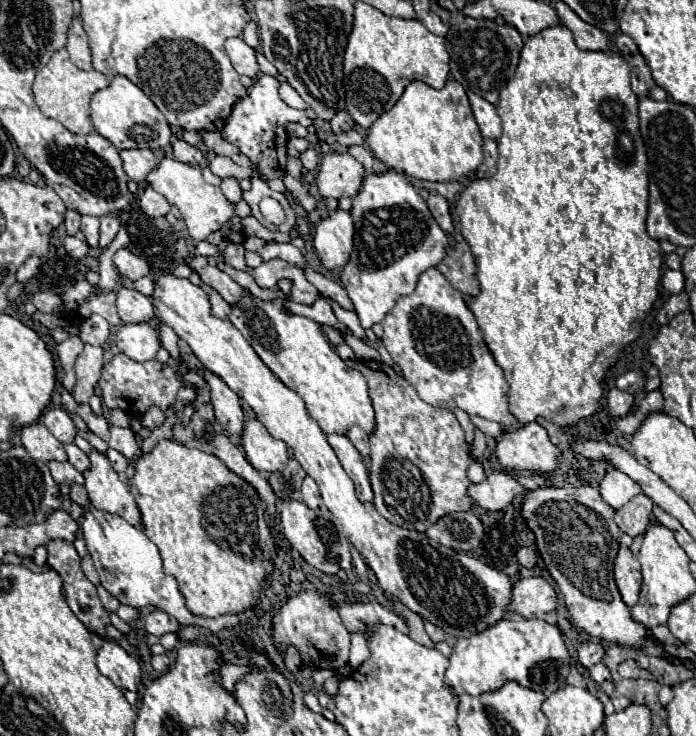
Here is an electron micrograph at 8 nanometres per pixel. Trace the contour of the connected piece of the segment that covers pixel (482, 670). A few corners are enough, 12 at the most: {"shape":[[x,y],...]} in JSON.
{"shape":[[504,619],[458,639],[444,685],[548,693],[572,657],[556,625]]}

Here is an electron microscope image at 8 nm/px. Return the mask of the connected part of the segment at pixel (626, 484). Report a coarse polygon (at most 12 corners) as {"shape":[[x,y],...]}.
{"shape":[[610,467],[600,481],[600,495],[620,509],[640,491],[626,473]]}

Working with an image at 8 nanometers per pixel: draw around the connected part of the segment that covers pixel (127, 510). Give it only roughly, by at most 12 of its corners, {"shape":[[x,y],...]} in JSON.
{"shape":[[88,453],[90,503],[142,527],[136,501],[108,455]]}

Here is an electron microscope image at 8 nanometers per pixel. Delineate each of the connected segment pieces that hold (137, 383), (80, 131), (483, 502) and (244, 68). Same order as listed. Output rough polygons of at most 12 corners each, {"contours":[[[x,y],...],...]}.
{"contours":[[[118,353],[98,387],[108,409],[174,403],[182,381],[154,359]],[[66,49],[36,73],[32,93],[46,117],[76,135],[94,131],[90,99],[108,85],[76,69]],[[494,471],[468,487],[474,505],[500,511],[522,493],[518,481]],[[242,37],[226,39],[224,47],[234,69],[258,75],[254,49]]]}

